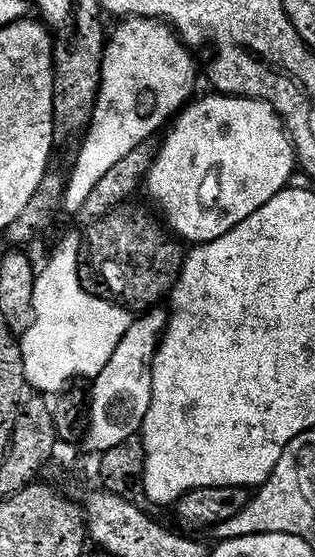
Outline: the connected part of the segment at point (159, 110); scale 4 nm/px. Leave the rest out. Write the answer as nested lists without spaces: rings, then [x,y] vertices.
[[[127,18],[122,21],[123,40],[106,45],[103,81],[97,111],[91,115],[89,134],[82,137],[79,157],[66,177],[62,211],[82,213],[85,200],[102,177],[125,155],[150,141],[163,123],[170,121],[192,99],[195,60],[178,35],[162,20]]]

